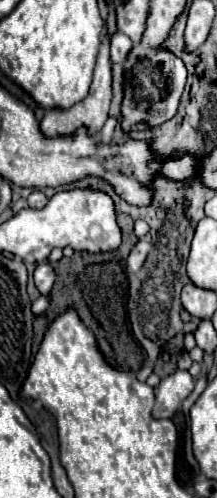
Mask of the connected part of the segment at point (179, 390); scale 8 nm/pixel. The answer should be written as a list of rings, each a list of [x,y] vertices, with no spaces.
[[[177,369],[175,373],[161,379],[159,387],[155,387],[157,401],[153,407],[153,417],[171,419],[173,413],[181,407],[183,399],[193,391],[193,385],[195,385],[195,381],[189,375],[189,371],[181,371],[181,369]]]

